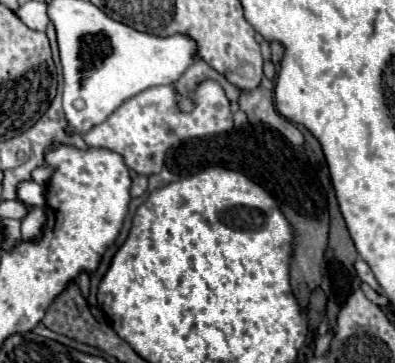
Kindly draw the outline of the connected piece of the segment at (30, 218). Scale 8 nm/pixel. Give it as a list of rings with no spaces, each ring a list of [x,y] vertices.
[[[45,205],[43,207],[33,207],[29,211],[29,215],[23,219],[23,225],[21,225],[23,239],[25,241],[39,239],[41,233],[43,233],[43,227],[45,227]]]

